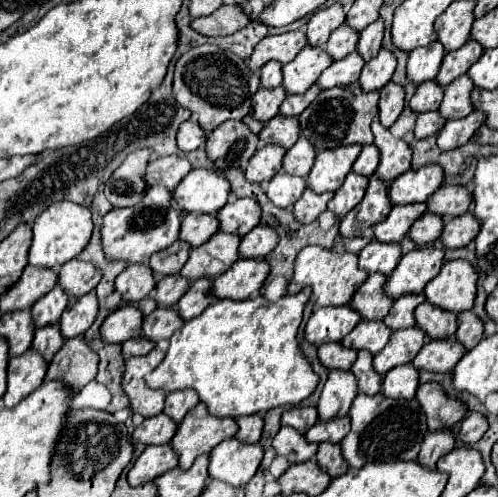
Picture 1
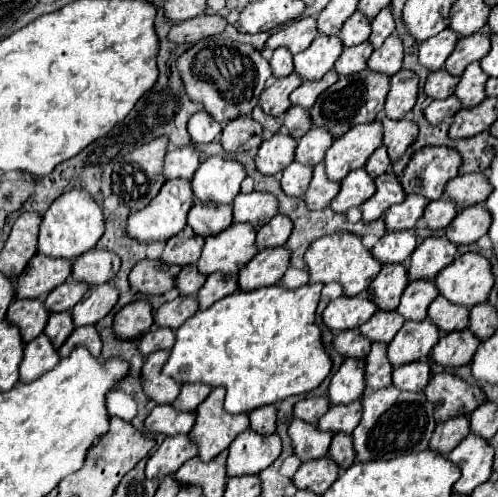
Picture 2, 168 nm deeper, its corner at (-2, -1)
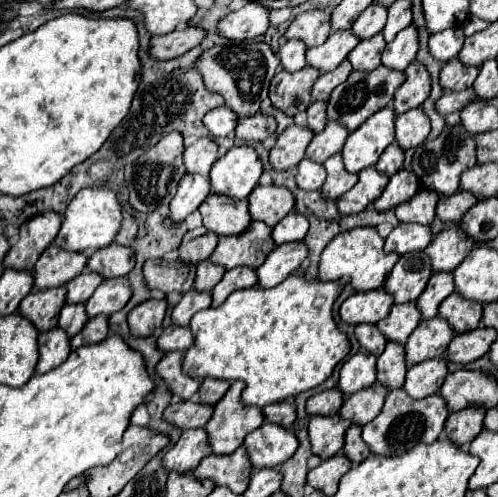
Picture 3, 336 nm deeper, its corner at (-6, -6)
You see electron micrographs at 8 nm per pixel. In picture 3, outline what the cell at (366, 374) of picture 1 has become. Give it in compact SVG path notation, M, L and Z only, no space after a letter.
M389 341L377 359L377 381L389 391L401 389L405 383L405 371L407 363L403 359L403 345Z

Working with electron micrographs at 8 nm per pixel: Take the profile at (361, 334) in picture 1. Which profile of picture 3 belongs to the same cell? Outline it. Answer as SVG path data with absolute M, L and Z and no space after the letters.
M403 303L393 305L391 313L377 323L377 329L385 335L387 341L393 343L405 343L407 337L413 333L413 329L419 325L421 315L415 307L415 303Z

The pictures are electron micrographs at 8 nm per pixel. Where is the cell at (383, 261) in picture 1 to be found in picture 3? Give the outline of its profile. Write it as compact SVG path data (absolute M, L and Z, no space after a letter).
M399 223L385 239L385 253L405 255L411 251L419 251L419 249L425 249L431 243L431 239L433 235L427 225Z

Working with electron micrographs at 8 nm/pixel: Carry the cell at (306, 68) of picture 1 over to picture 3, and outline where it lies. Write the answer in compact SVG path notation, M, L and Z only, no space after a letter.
M351 29L347 31L335 31L327 37L327 41L319 47L311 47L307 51L307 65L319 69L321 73L327 73L335 67L339 67L339 63L343 59L347 59L349 51L359 43L359 39L355 39L355 35L351 33Z

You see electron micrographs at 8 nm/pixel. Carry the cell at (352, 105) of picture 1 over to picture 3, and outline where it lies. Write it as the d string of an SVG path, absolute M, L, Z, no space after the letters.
M377 67L373 71L353 71L345 83L335 87L331 99L327 101L327 121L339 121L347 127L347 131L355 131L361 123L365 123L373 113L387 107L393 99L395 89L405 81L401 71L393 71L387 67Z

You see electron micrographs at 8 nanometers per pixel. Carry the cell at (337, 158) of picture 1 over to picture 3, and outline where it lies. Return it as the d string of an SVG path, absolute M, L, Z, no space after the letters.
M385 107L371 115L359 129L349 133L345 147L341 151L343 165L349 173L361 173L367 167L373 167L381 153L393 143L395 113L391 107Z

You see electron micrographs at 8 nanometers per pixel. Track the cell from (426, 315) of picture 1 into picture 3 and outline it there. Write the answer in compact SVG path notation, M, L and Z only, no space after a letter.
M453 293L439 305L439 315L453 327L455 333L465 333L473 331L479 327L481 321L481 305L475 301L467 301Z

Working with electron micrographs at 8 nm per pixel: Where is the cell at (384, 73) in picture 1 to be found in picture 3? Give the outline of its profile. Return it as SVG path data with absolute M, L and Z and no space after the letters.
M409 25L407 29L399 31L397 37L387 43L385 51L383 51L383 65L391 67L395 71L405 71L407 65L415 59L417 55L417 29L413 25Z

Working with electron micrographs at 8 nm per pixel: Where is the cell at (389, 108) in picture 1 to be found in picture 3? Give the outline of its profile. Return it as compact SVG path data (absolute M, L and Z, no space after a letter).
M413 61L403 73L405 73L405 81L399 87L399 91L395 91L393 97L393 111L397 115L403 115L405 111L419 107L427 99L431 89L429 73L421 63Z

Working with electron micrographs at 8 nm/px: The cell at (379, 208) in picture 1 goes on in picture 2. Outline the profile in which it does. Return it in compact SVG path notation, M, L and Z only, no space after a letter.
M385 172L381 174L377 180L377 192L363 202L361 210L363 210L363 220L365 222L373 222L375 218L381 218L381 214L393 206L393 204L401 204L405 200L405 192L403 186L399 182L399 178L393 172Z

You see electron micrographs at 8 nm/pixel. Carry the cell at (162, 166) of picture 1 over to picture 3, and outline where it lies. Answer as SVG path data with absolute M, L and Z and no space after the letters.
M203 137L197 143L189 145L183 153L183 163L187 173L207 175L215 161L217 161L217 145L209 137Z

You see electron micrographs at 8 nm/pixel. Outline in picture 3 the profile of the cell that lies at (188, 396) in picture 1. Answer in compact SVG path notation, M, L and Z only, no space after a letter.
M203 379L201 387L199 387L201 403L215 405L225 395L227 389L229 389L229 383L227 381L221 381L221 379Z

